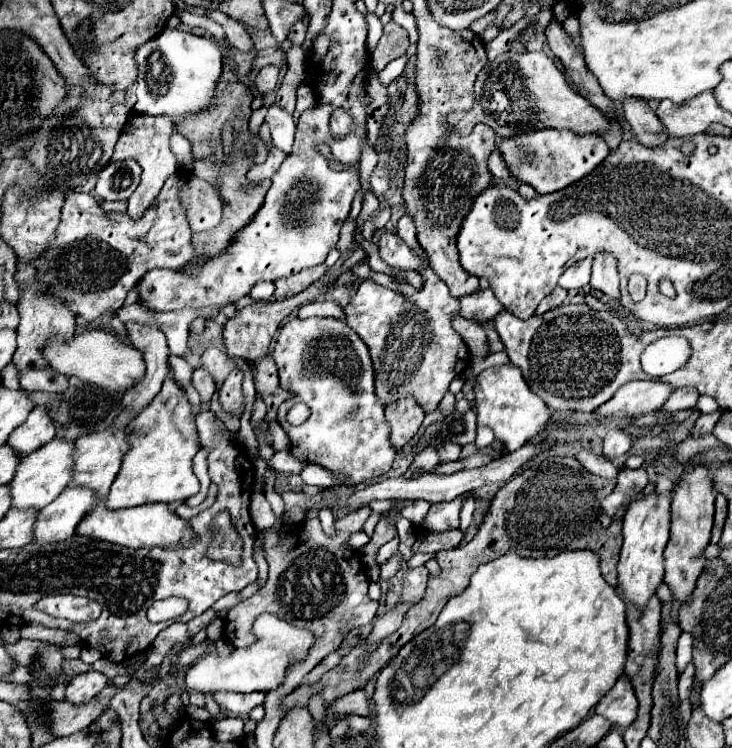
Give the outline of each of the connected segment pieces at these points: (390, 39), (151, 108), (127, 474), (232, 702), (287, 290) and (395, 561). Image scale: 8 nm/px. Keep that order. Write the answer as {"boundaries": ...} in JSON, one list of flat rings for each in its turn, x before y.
{"boundaries":[[[387,24,377,48,371,54,371,68,381,72,391,60,403,56,407,52,409,38,407,32,399,24]],[[181,28,175,30,163,30,159,36,149,40,145,46,137,50,137,62,139,62,139,76,137,76,137,102,133,110,137,114,147,116,169,116,173,124,177,124,183,118,189,118,201,110,207,110,215,102,215,88,219,82,219,76,223,72,223,52,219,44,213,38,197,36,191,32,185,32]],[[165,380,161,392,153,398,153,402,139,414,139,418,133,418,127,424,127,442,131,442,131,450,123,458,123,466,111,486,109,496,105,498,105,506,111,510,121,510,121,508,133,508,133,506,143,506,143,504,153,504,153,502,165,502,165,504,175,504,181,500,187,500,189,496,199,492,199,480,193,474,191,460,199,450,199,440,197,440,197,428,195,420,191,416,191,404,185,396,185,392,179,388,175,380]],[[219,692,215,694,217,704,221,710,233,716,245,716,249,714,255,706,261,706,265,702,265,692,251,692,251,694,235,694,235,692]],[[320,264,311,268,307,268,295,274,295,276,289,276,289,278,281,278,275,282,277,290,274,292,276,300,283,300,283,298,289,298,289,296,295,296,299,292,303,292,313,282,322,277,324,270,324,264]],[[397,554,397,556,393,556,389,562,381,564,381,580,389,580,389,578,393,578,393,576,397,574,399,566,401,566,401,554]]]}

